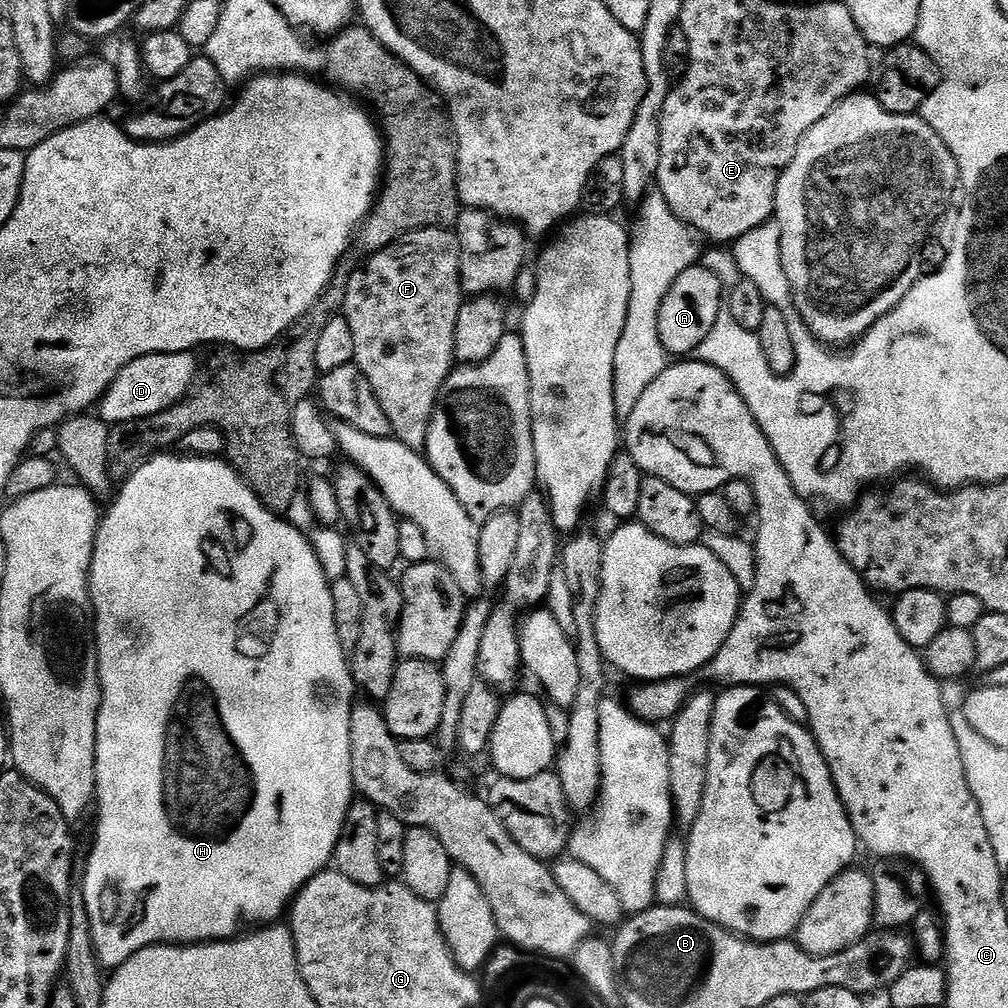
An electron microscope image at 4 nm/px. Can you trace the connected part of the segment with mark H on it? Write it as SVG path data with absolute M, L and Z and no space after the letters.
M157 454L157 455L155 455L155 456L153 456L153 457L151 457L151 458L149 458L149 459L147 459L147 460L145 460L145 461L143 461L143 463L141 463L141 464L140 464L140 465L139 465L139 467L137 467L137 469L136 469L136 471L135 471L135 472L133 472L133 473L131 473L131 475L129 475L129 476L128 476L128 477L127 477L127 479L125 479L125 480L124 480L124 481L123 481L123 484L124 484L124 489L122 489L122 490L121 490L121 492L120 492L120 493L118 493L118 494L117 494L117 496L116 496L116 501L114 501L114 502L113 502L113 504L112 504L112 505L110 505L110 506L109 506L109 508L108 508L108 513L107 513L107 512L106 512L106 511L105 511L105 512L104 512L104 513L103 513L103 516L102 516L102 519L101 519L101 521L100 521L100 527L99 527L99 528L97 528L97 530L96 530L96 541L95 541L95 542L94 542L94 550L93 550L93 551L92 551L92 569L91 569L91 570L90 570L90 574L89 574L89 575L88 575L88 587L89 587L89 589L90 589L90 591L91 591L91 594L92 594L92 611L93 611L93 613L94 613L94 627L95 627L95 630L96 630L96 657L97 657L97 658L98 658L98 666L99 666L99 667L100 667L100 687L101 687L101 689L100 689L100 713L99 713L99 714L98 714L98 722L97 722L97 723L96 723L96 799L95 799L95 801L94 801L94 804L95 804L95 807L96 807L96 808L97 808L97 809L98 809L98 808L99 808L99 807L100 807L100 821L98 821L98 822L97 822L97 824L96 824L96 841L94 841L94 842L93 842L93 844L92 844L92 853L90 853L90 854L89 854L89 856L88 856L88 865L86 865L86 866L85 866L85 868L84 868L84 889L82 889L82 895L83 895L83 897L84 897L84 908L85 908L85 910L87 910L87 912L88 912L88 917L89 917L89 918L90 918L90 930L91 930L91 931L92 931L92 937L93 937L93 938L94 938L94 946L95 946L95 947L96 947L96 956L97 956L97 958L99 958L99 960L100 960L100 963L101 963L101 965L103 965L103 967L104 967L104 968L105 968L105 969L108 969L108 970L115 970L115 969L117 969L117 968L119 968L119 967L120 967L120 965L122 965L122 964L124 964L124 963L126 963L126 961L127 961L127 960L128 960L128 959L130 959L130 957L131 957L131 956L133 956L133 955L134 955L134 953L136 953L136 952L140 952L140 951L141 951L141 950L143 950L143 949L144 949L144 948L153 948L153 947L154 947L154 945L156 945L156 944L202 944L202 943L205 943L205 942L211 942L211 941L214 941L214 940L231 940L231 939L233 939L233 937L235 937L235 936L236 936L236 935L237 935L237 933L239 933L239 932L240 932L240 931L241 931L241 928L240 928L240 923L242 923L242 922L243 922L243 920L249 920L249 922L250 922L250 923L252 923L252 924L256 924L256 925L252 925L252 926L268 926L268 925L271 925L271 924L272 924L272 923L273 923L273 922L276 922L276 921L279 921L279 920L276 920L276 919L278 919L278 918L279 918L279 916L280 916L280 915L282 915L282 914L283 914L283 912L284 912L284 915L285 915L285 913L287 913L287 912L288 912L288 911L289 911L289 908L290 908L290 905L291 905L291 903L292 903L292 901L293 901L293 900L295 900L295 898L296 898L296 896L297 896L297 895L298 895L298 893L299 893L299 892L300 892L300 891L302 891L302 890L303 890L303 888L304 888L304 887L305 887L305 886L306 886L306 885L307 885L307 884L308 884L308 883L309 883L309 882L310 882L310 881L312 881L312 879L314 879L314 878L315 878L315 877L316 877L316 875L317 875L317 874L318 874L318 873L320 873L320 872L322 872L322 871L325 871L325 869L327 869L327 868L328 868L328 867L329 867L329 865L331 865L331 864L332 864L332 863L333 863L333 860L334 860L334 857L335 857L335 855L336 855L336 847L337 847L337 846L338 846L338 842L339 842L339 841L340 841L340 835L341 835L341 834L342 834L342 833L343 833L343 832L344 832L344 823L345 823L345 822L346 822L346 814L347 814L347 813L348 813L348 811L349 811L349 810L350 810L350 806L351 806L351 805L352 805L352 801L353 801L353 799L354 799L354 785L353 785L353 783L352 783L352 755L351 755L351 754L350 754L350 714L351 714L351 713L352 713L352 705L353 705L353 703L354 703L354 697L352 697L352 692L353 692L353 693L354 693L354 681L353 681L353 678L352 678L352 665L351 665L351 663L350 663L350 656L349 656L349 653L348 653L348 652L347 652L347 651L346 651L346 649L344 649L344 647L343 647L343 646L342 646L342 642L341 642L341 641L340 641L340 639L339 639L339 638L338 638L338 626L337 626L337 625L336 625L336 623L335 623L335 622L334 622L334 598L333 598L333 597L332 597L332 586L331 586L331 583L330 583L330 581L329 581L329 579L328 579L328 576L327 576L327 575L326 575L326 574L325 574L325 572L324 572L324 570L323 570L323 568L322 568L322 562L320 562L320 561L319 561L319 560L318 560L318 554L314 554L314 546L310 546L310 542L309 542L309 541L308 541L308 538L307 538L307 536L303 536L303 535L302 535L302 533L300 533L300 531L298 531L298 530L297 530L297 529L296 529L296 528L295 528L295 527L294 527L294 526L293 526L293 524L291 524L291 523L290 523L290 522L289 522L289 520L288 520L288 519L287 519L287 518L285 518L285 517L284 517L284 516L283 516L283 515L280 515L280 514L277 514L277 513L274 513L274 512L271 512L271 511L270 511L270 510L269 510L269 509L268 509L268 508L265 508L265 507L264 507L264 503L262 503L262 502L261 502L261 501L260 501L260 499L259 499L259 498L257 498L257 497L256 497L256 495L255 495L255 494L254 494L254 490L253 490L253 489L252 489L252 488L251 488L251 487L250 487L250 486L249 486L249 484L247 484L247 482L246 482L246 481L244 481L244 480L243 480L243 479L242 479L242 477L240 477L240 473L239 473L239 472L237 472L237 471L236 471L236 469L235 469L235 468L233 468L233 467L232 467L232 465L231 465L231 464L229 464L229 463L227 463L227 462L225 462L225 461L224 461L224 460L223 460L223 459L220 459L220 458L209 458L209 457L207 457L207 456L186 456L186 455L183 455L183 454Z

